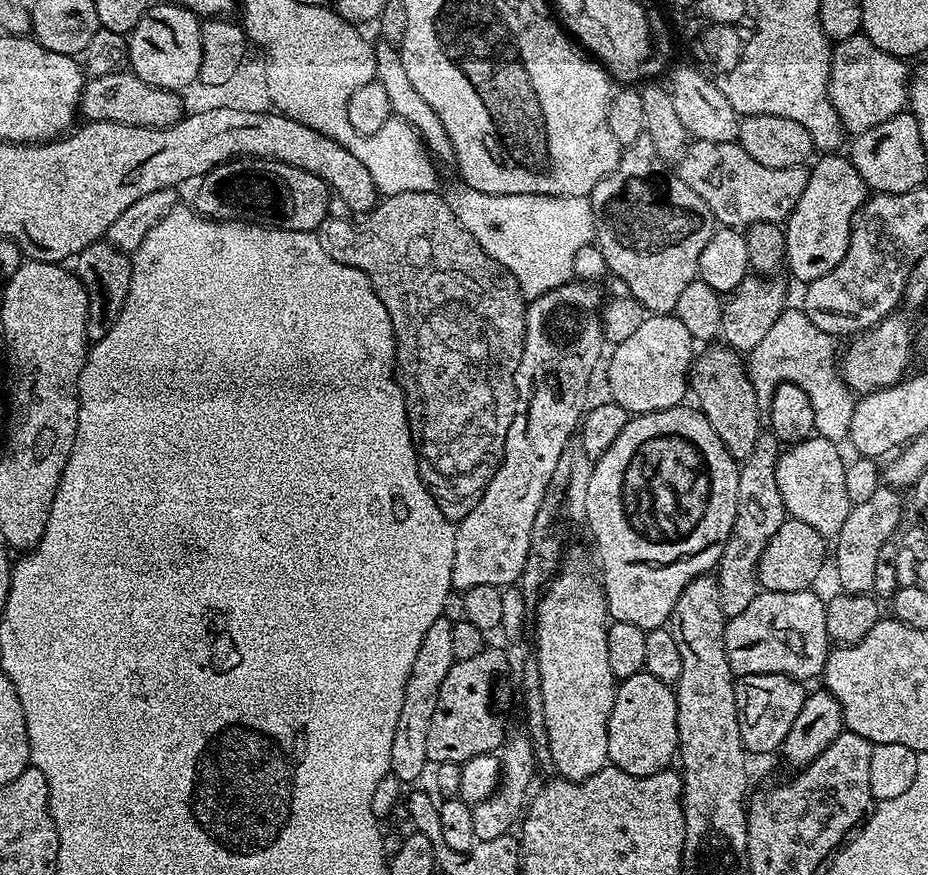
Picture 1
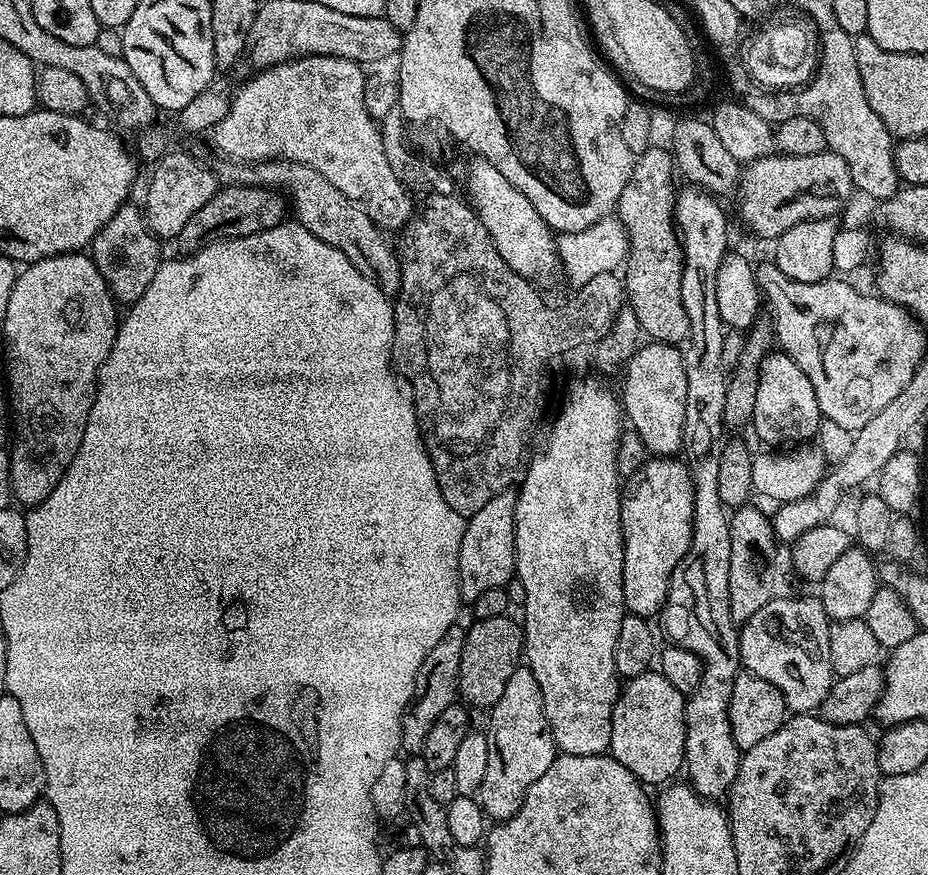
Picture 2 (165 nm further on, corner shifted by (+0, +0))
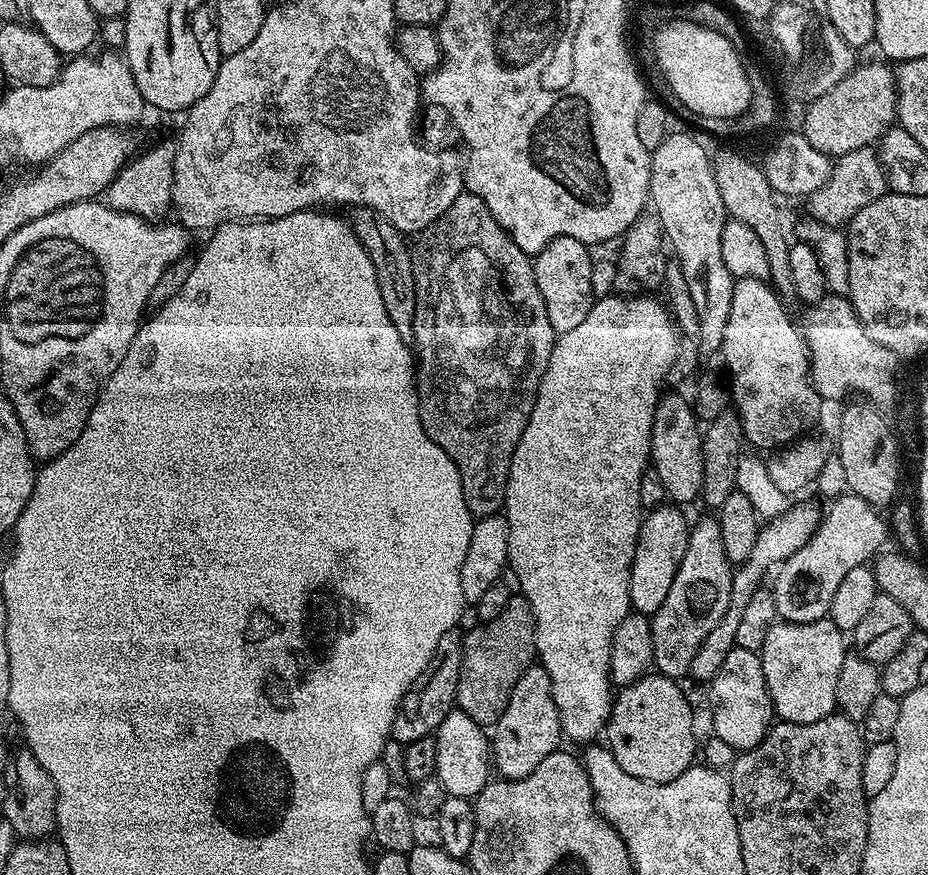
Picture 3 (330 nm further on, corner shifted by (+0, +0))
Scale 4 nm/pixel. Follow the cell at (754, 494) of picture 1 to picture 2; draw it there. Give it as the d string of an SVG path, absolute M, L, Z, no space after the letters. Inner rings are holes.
M745 506L731 513L730 526L730 614L738 626L743 626L766 602L775 600L776 568L772 559L776 556L778 541L776 531L772 528L769 513L760 508Z

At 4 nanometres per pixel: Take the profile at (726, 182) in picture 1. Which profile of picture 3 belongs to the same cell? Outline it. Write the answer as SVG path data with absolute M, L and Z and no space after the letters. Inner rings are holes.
M875 147L850 150L850 154L835 157L830 178L817 192L807 197L807 215L813 220L821 220L823 224L833 226L847 225L862 206L870 206L878 198L882 198L889 191L888 174L881 164Z

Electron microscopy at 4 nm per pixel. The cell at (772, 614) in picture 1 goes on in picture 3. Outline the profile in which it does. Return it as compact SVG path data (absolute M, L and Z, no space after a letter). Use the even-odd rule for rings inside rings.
M827 618L815 620L809 624L790 624L777 622L766 634L766 642L760 647L762 674L766 674L766 686L770 690L773 713L785 724L809 724L833 715L837 711L836 691L838 690L838 673L846 655L844 649L845 633Z

